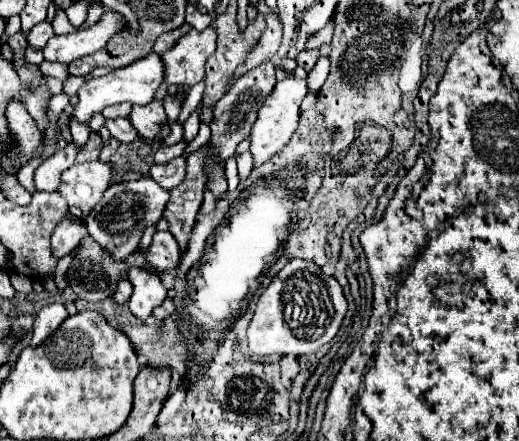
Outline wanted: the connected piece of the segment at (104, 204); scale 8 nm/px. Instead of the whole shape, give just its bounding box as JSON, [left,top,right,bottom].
[86,177,170,261]

